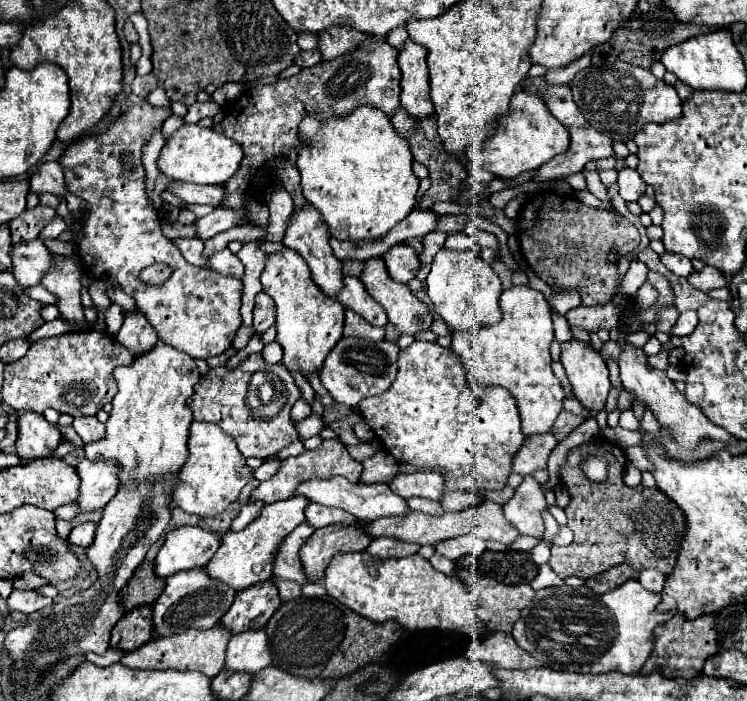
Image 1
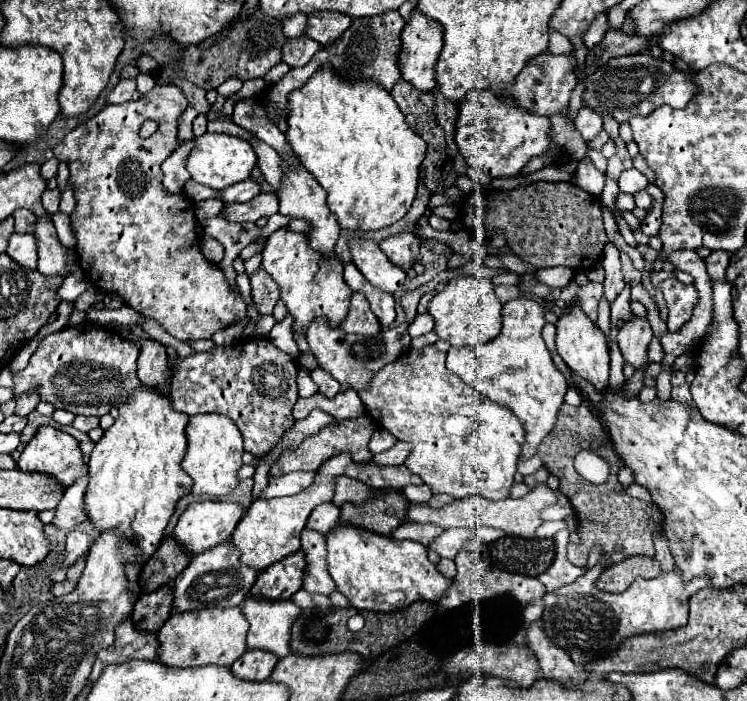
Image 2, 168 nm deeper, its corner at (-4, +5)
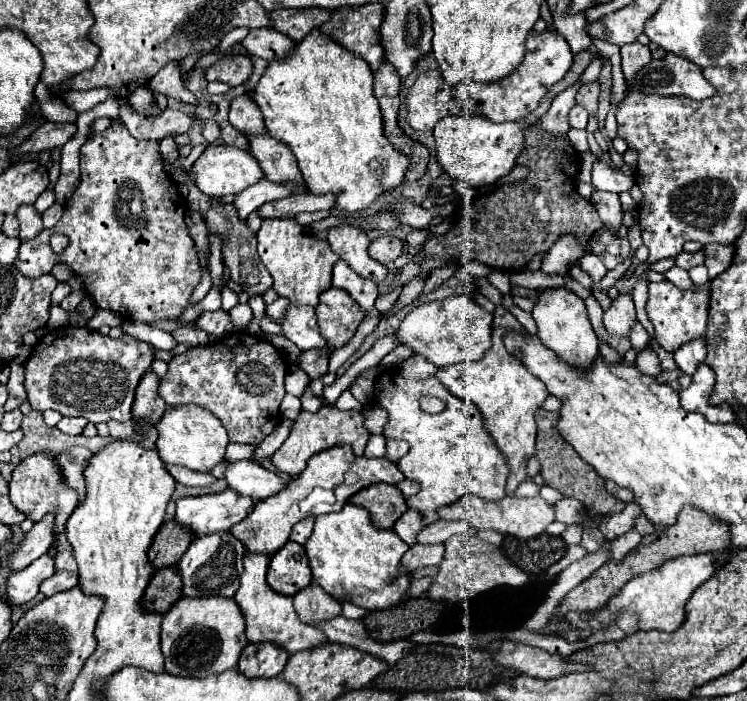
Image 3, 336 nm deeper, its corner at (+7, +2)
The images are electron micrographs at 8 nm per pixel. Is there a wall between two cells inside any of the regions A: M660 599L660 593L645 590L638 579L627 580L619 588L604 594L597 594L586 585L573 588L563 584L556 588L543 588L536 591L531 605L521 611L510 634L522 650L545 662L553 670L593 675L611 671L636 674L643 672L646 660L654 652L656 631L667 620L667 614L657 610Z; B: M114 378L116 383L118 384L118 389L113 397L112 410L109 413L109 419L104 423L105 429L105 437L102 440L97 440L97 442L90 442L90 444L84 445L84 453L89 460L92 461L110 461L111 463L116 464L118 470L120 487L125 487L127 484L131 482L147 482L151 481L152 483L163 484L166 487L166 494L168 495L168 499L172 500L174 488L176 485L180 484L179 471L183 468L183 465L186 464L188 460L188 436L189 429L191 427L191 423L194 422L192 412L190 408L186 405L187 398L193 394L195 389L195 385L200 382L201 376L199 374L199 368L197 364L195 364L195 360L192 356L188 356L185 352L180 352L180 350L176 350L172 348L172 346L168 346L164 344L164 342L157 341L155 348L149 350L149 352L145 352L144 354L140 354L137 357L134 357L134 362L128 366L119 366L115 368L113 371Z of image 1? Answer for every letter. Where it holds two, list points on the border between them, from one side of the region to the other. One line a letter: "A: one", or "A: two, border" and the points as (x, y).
A: one
B: one

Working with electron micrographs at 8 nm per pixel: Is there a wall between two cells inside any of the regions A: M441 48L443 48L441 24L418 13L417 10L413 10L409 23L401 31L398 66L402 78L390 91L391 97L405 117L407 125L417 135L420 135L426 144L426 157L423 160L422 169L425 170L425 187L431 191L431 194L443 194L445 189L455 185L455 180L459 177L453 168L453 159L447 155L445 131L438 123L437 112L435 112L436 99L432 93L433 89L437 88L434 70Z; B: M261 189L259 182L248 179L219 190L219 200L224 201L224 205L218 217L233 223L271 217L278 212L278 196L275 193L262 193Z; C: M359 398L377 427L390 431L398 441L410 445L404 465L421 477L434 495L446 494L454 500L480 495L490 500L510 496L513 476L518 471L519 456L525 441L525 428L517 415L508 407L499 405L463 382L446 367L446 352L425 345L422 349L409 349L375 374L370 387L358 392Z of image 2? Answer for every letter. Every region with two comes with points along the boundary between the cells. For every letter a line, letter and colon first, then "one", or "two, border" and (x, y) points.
A: two, border (402, 78), (417, 90), (431, 92)
B: two, border (261, 193), (259, 192), (252, 198), (242, 202), (232, 201), (224, 203)
C: one

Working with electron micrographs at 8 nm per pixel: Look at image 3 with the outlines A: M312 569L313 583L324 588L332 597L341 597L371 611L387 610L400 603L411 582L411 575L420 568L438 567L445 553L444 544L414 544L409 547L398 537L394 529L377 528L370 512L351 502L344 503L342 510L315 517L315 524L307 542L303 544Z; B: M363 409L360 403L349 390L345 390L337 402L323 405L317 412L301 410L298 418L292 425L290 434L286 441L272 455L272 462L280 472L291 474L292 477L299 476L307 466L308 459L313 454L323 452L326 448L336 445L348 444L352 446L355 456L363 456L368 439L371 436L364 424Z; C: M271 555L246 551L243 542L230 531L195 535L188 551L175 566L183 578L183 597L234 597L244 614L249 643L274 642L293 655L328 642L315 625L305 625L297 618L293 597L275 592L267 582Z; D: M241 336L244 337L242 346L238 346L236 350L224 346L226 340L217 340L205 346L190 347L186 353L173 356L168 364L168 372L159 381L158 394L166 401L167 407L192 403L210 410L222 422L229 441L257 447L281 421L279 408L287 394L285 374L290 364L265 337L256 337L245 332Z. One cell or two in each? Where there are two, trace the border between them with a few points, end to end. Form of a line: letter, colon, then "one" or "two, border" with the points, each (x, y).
A: two, border (409, 547), (400, 558), (398, 572), (410, 575)
B: two, border (332, 404), (339, 409), (358, 409), (360, 411)
C: two, border (246, 551), (242, 558), (242, 570), (234, 596)
D: one

